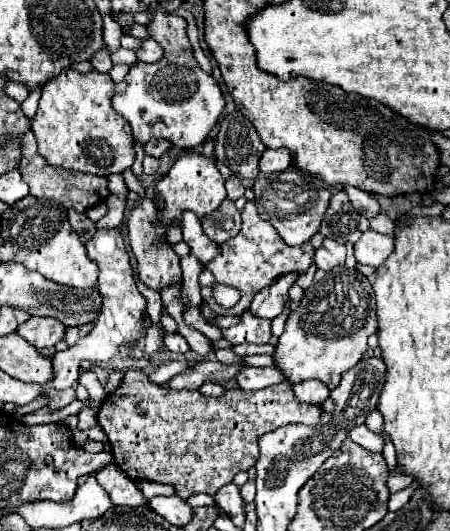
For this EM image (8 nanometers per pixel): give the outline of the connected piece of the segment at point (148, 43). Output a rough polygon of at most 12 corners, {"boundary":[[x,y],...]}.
{"boundary":[[143,40],[137,50],[141,62],[157,62],[163,48],[155,40]]}

